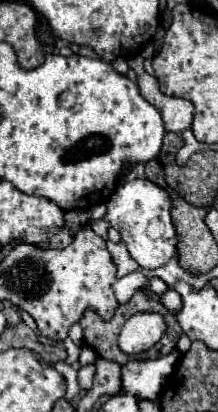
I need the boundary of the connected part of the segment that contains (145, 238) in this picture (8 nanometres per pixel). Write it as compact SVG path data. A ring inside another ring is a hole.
M134 180L120 184L108 200L106 220L116 228L126 244L130 256L146 270L156 270L164 266L176 254L176 232L170 220L170 198L168 192L150 180Z

